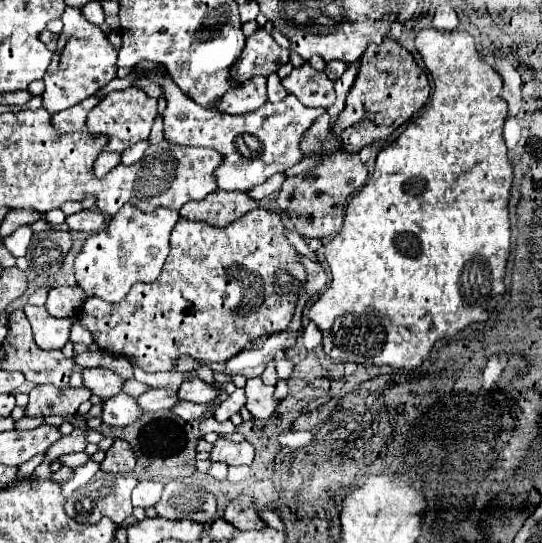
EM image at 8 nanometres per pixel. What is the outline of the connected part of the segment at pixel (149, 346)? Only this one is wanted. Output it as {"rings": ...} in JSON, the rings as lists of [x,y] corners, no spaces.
{"rings":[[[266,209],[248,211],[244,217],[234,221],[224,229],[216,229],[204,223],[192,221],[178,221],[170,235],[170,253],[162,267],[160,277],[154,283],[136,283],[128,291],[128,295],[120,303],[106,303],[98,297],[86,299],[82,309],[76,317],[56,319],[52,317],[46,307],[24,305],[24,313],[32,325],[34,341],[40,349],[62,349],[68,343],[70,329],[74,323],[82,325],[92,333],[94,343],[114,355],[122,355],[134,361],[134,367],[146,373],[160,373],[160,371],[174,371],[176,361],[184,355],[200,361],[200,365],[228,361],[230,357],[244,351],[254,339],[268,337],[280,333],[288,327],[296,295],[278,295],[276,293],[276,271],[286,269],[290,271],[296,281],[304,281],[306,273],[298,261],[296,249],[288,245],[284,237],[284,225],[280,217]]]}

